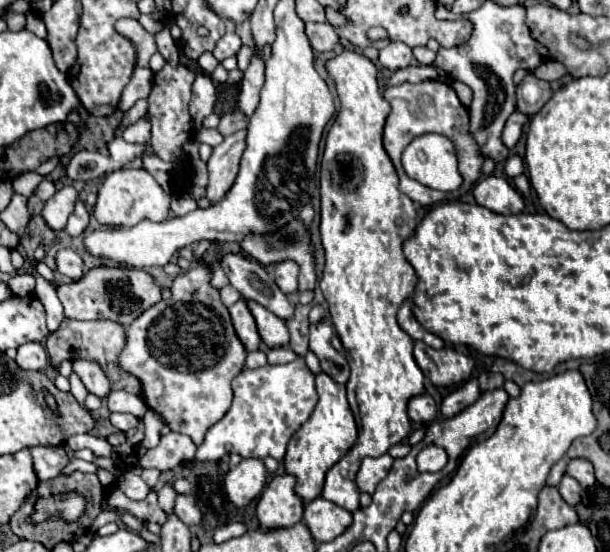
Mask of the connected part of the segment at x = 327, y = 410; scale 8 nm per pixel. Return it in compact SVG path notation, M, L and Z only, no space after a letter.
M320 372L316 374L316 391L318 404L312 416L292 434L284 458L284 468L288 474L296 476L296 494L300 494L304 504L320 496L324 474L348 452L348 446L356 442L356 422L348 404L346 386L334 382L326 372Z

